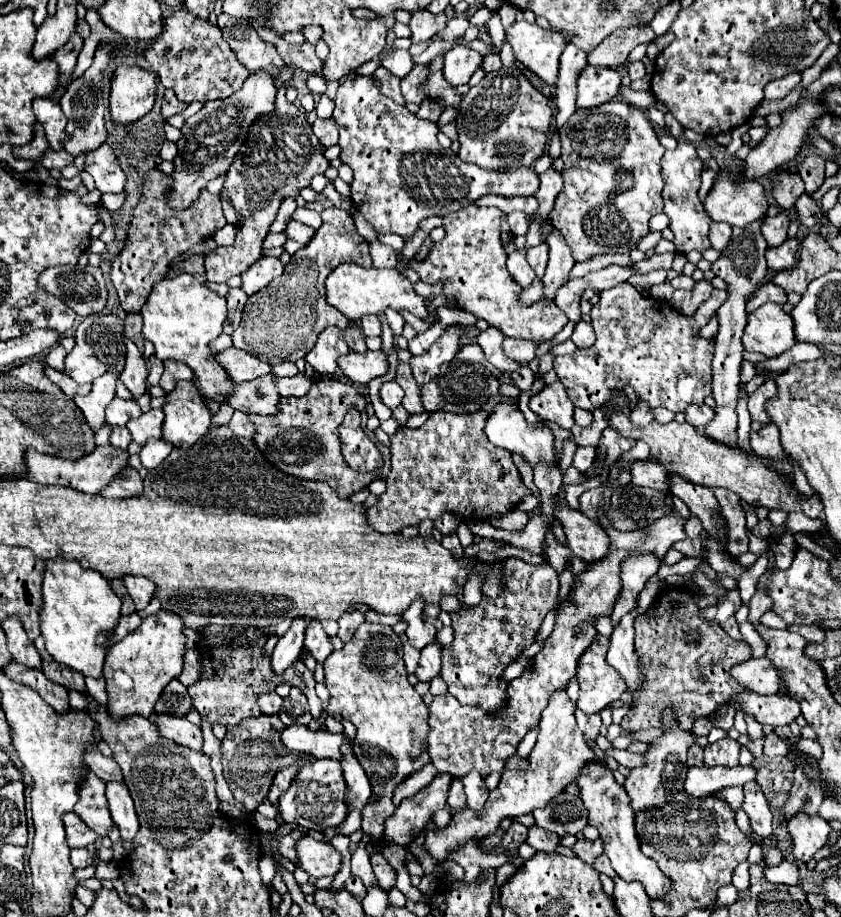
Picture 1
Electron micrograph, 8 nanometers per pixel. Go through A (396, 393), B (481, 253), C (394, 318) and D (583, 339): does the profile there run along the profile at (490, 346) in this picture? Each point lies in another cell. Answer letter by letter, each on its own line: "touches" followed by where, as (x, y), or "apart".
A: apart
B: touches (499, 328)
C: apart
D: apart

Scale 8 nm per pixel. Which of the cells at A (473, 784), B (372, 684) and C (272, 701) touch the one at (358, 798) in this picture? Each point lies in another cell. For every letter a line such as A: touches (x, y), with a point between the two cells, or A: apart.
A: apart
B: touches (363, 769)
C: apart

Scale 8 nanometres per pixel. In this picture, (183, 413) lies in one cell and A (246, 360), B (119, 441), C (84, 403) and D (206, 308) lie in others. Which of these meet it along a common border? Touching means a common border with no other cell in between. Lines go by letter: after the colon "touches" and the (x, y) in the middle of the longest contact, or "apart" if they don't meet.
A: apart
B: apart
C: apart
D: touches (199, 392)

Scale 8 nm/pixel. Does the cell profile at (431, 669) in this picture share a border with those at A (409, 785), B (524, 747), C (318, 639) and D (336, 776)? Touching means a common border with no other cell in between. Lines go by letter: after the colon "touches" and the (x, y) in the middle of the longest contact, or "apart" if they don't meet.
A: apart
B: apart
C: apart
D: apart

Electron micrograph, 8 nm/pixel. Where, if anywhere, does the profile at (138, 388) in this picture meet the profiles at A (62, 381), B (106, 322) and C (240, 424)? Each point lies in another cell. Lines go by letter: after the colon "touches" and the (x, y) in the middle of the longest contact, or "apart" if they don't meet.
A: apart
B: touches (124, 356)
C: apart

